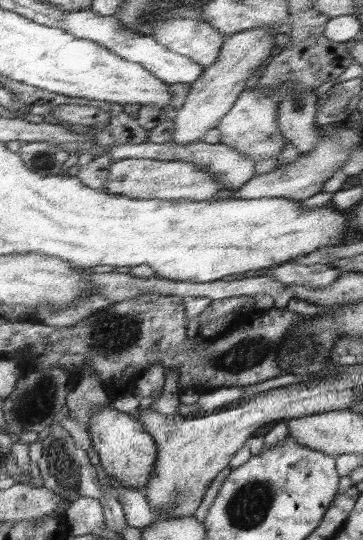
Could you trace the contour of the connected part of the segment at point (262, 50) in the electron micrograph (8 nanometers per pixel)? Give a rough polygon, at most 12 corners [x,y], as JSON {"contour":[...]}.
{"contour":[[286,28],[241,31],[172,113],[172,142],[216,128]]}

